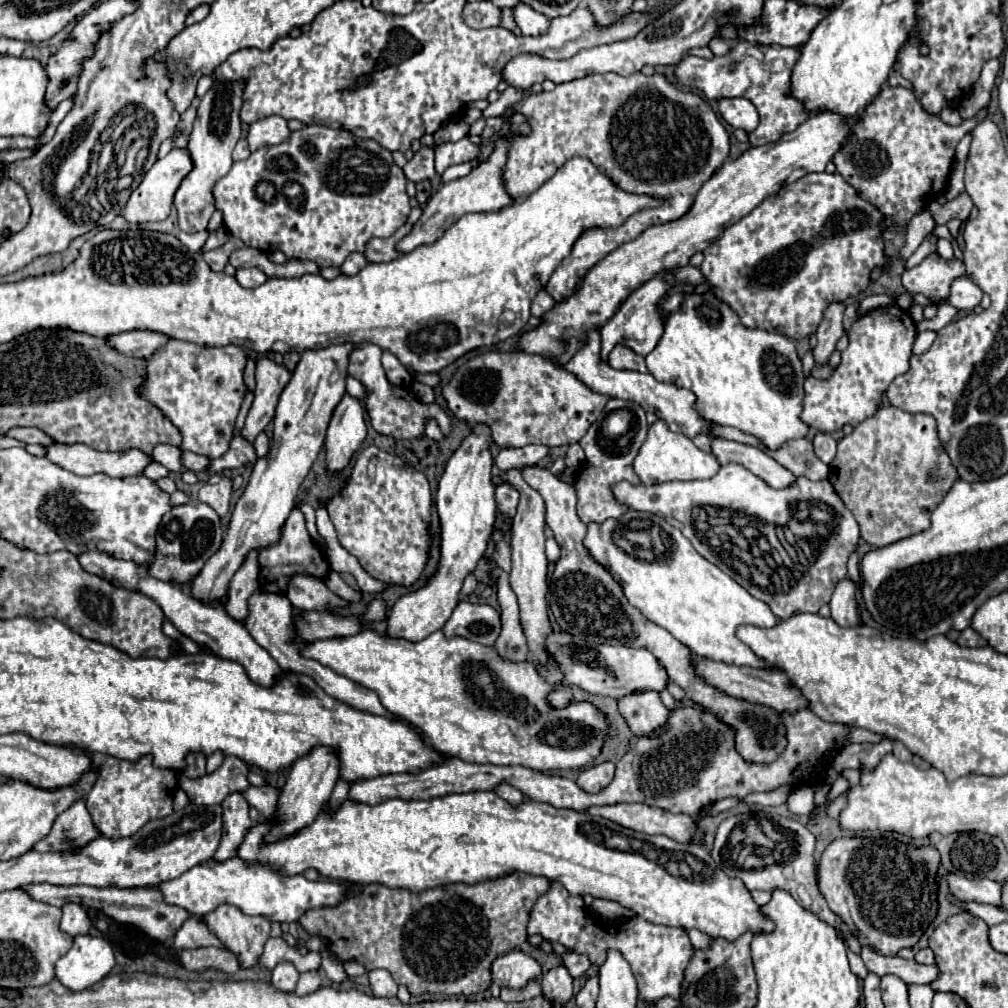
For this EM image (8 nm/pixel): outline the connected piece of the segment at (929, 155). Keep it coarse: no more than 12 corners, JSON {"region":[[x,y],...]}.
{"region":[[884,88],[834,156],[886,220],[946,190],[962,136]]}

